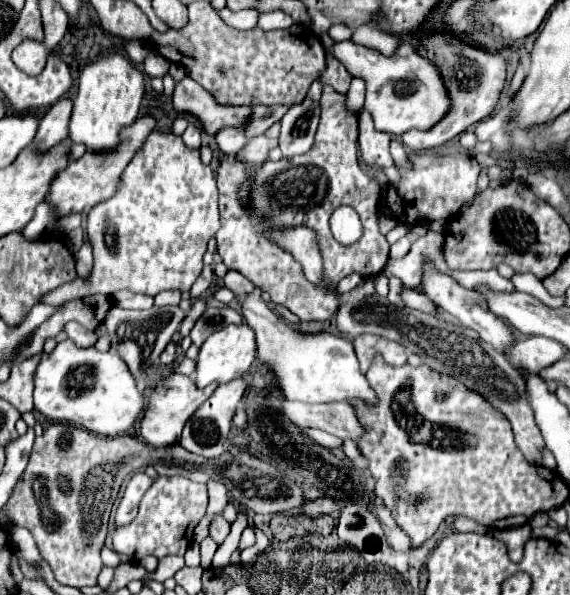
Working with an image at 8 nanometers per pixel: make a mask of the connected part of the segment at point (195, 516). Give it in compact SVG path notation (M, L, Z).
M160 476L144 494L138 516L124 528L112 530L114 550L124 556L134 556L136 560L148 554L152 556L184 554L192 542L194 528L206 514L206 506L208 506L206 484L196 484L192 480L176 478L176 476L172 478Z

